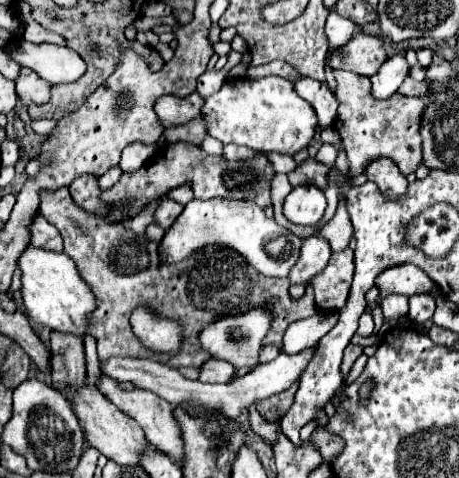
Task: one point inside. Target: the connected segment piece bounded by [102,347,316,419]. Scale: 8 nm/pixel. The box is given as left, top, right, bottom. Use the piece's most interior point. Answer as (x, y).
(267, 379)

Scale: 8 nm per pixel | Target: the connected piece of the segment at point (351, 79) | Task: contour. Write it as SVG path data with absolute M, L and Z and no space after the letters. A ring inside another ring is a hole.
M336 69L336 99L340 103L338 117L334 121L336 131L340 133L342 145L348 157L348 177L358 177L364 173L366 165L372 159L388 157L392 159L402 175L416 171L422 161L422 139L420 139L420 115L424 109L422 99L408 99L399 93L394 93L386 101L378 101L370 95L370 79L356 75L352 71Z

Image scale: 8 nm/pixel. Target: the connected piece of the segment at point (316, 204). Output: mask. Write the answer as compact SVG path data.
M298 185L284 199L282 211L296 225L318 225L326 211L326 197L318 187Z

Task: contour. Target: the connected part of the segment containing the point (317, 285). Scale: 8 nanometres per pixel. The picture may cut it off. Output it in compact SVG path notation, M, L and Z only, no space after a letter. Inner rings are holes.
M352 249L332 253L326 269L308 281L308 285L312 285L314 289L318 309L340 311L348 299L352 275L354 275Z

